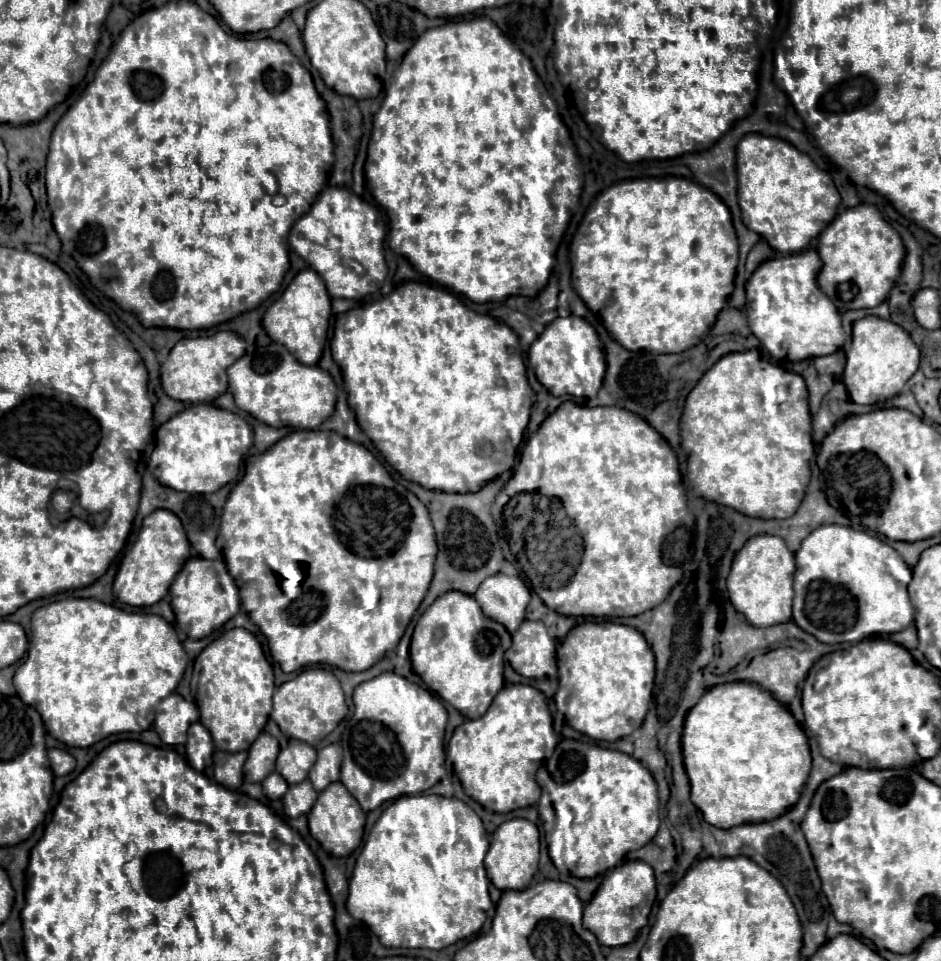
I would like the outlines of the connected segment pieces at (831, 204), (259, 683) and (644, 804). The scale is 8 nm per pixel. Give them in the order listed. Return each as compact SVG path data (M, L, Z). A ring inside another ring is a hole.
M748 134L740 140L736 156L738 204L746 228L760 234L780 254L806 250L838 212L840 194L832 176L780 138Z
M234 628L216 638L206 646L194 662L194 667L202 667L196 694L196 704L200 708L200 722L208 726L214 746L224 752L242 752L252 746L252 740L262 732L270 712L272 712L272 692L274 692L274 672L264 658L260 642L244 628Z
M564 738L556 746L554 756L546 760L546 767L542 766L538 770L536 781L542 792L540 798L546 792L554 808L554 828L548 836L544 832L544 837L549 856L561 872L570 871L570 874L576 878L596 878L598 874L604 874L606 870L618 866L618 862L630 850L642 848L658 832L660 800L658 800L656 782L652 774L638 760L634 760L624 752Z

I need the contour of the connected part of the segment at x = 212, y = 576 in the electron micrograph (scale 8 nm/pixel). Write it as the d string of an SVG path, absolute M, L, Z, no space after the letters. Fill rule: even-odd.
M190 558L176 576L176 580L172 582L170 596L172 596L172 610L176 614L176 624L192 640L210 636L240 610L238 588L230 578L226 564L222 560Z

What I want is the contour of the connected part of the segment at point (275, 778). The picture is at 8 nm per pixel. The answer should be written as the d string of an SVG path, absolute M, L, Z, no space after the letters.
M272 772L272 774L262 782L262 788L264 788L264 794L266 794L270 800L278 800L278 798L282 798L284 792L288 790L288 784L286 784L286 780L284 780L280 774Z

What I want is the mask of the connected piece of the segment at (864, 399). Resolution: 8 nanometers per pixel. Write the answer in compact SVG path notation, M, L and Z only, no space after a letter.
M866 316L854 324L854 338L846 354L846 370L842 382L856 404L870 404L870 398L876 402L890 400L918 370L918 360L920 350L904 328L878 316Z

